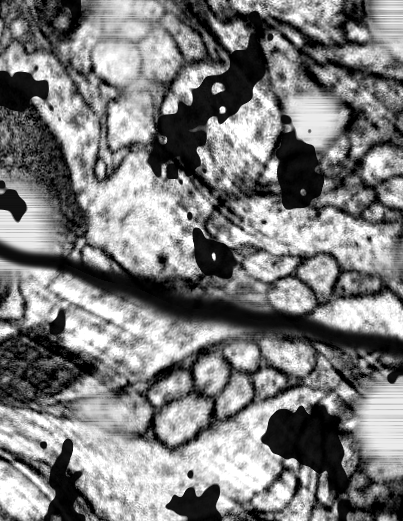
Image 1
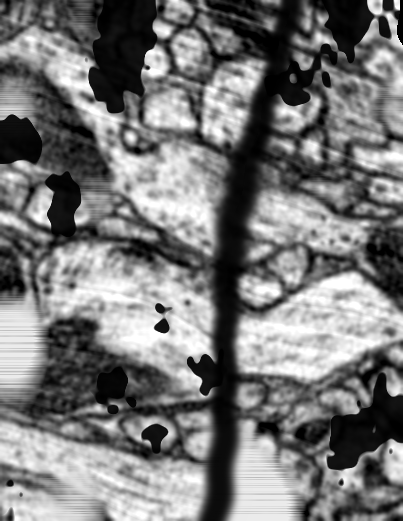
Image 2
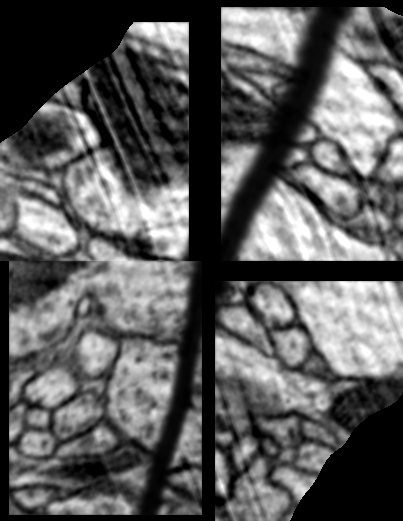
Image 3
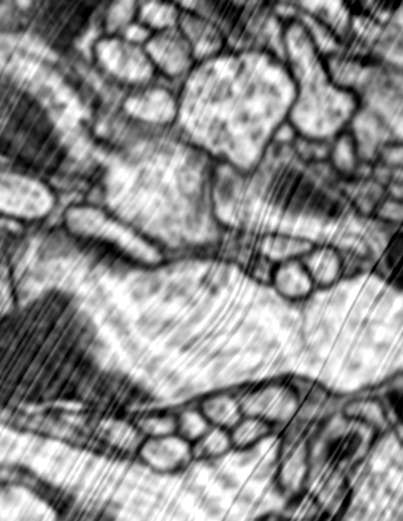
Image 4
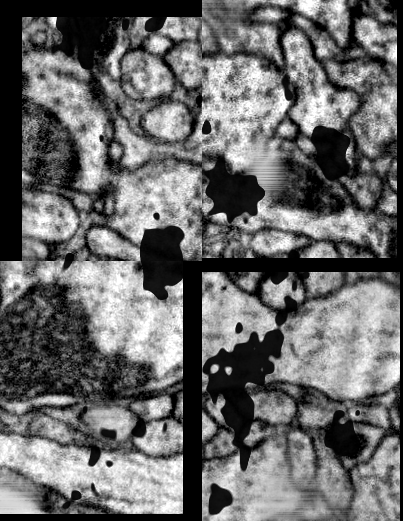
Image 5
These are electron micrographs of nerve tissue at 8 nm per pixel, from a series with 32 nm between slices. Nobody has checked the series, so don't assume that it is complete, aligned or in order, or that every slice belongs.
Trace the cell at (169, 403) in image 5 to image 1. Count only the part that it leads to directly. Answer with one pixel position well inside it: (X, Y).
(177, 385)

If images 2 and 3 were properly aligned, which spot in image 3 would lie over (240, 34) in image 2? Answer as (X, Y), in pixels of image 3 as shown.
(106, 454)

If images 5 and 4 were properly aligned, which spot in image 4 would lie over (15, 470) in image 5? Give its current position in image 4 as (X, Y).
(29, 467)

